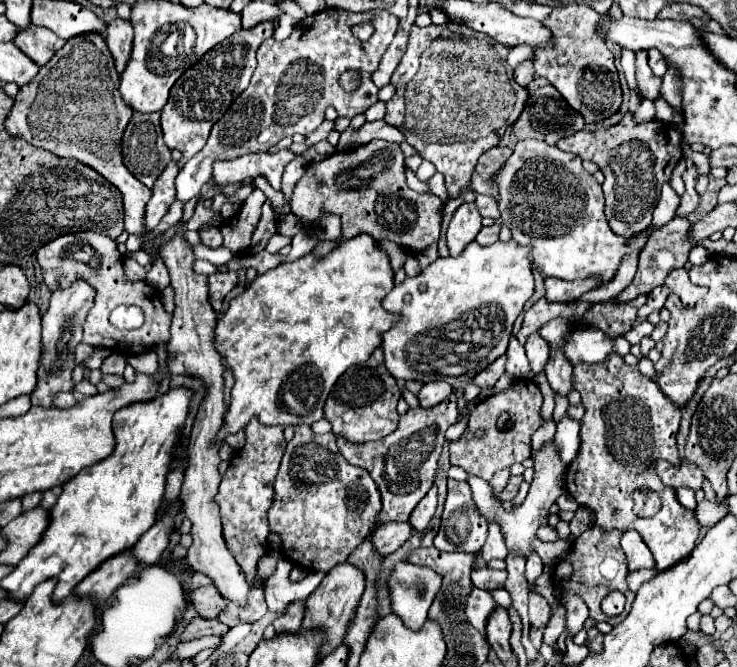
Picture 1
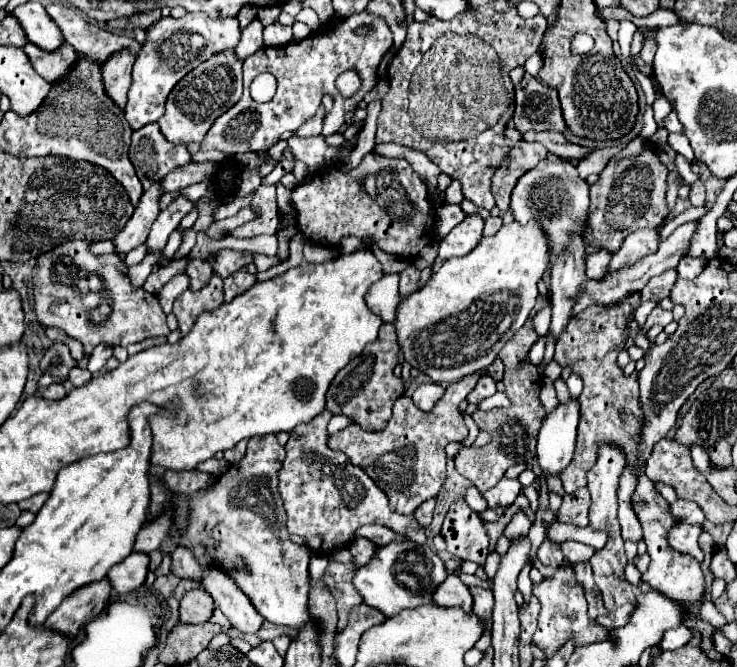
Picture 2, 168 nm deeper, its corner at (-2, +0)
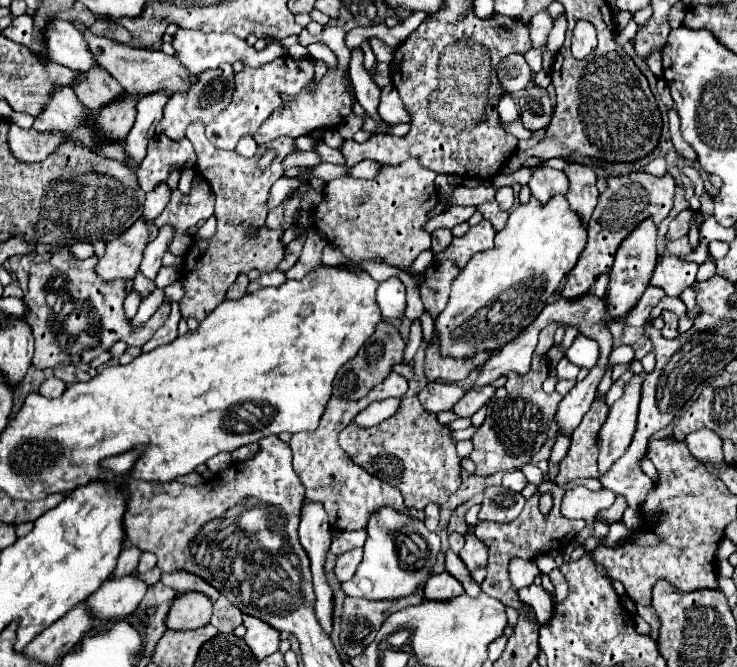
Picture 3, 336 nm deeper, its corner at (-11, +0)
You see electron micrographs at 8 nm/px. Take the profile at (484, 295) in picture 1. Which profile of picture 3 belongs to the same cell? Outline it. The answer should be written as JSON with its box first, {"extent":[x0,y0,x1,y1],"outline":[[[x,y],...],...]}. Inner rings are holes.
{"extent":[435,196,587,356],"outline":[[[553,196],[547,204],[541,204],[537,198],[531,198],[527,204],[519,204],[507,220],[507,226],[497,232],[495,248],[487,252],[475,254],[467,268],[459,274],[459,278],[451,284],[451,298],[443,314],[435,320],[435,328],[439,330],[441,352],[443,356],[471,356],[471,352],[479,352],[483,348],[495,350],[503,348],[511,342],[535,316],[545,308],[547,300],[557,292],[561,280],[573,270],[579,254],[587,244],[587,228],[581,222],[581,216],[571,210],[565,196]]]}

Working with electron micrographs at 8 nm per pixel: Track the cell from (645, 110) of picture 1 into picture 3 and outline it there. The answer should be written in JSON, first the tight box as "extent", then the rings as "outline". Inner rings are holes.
{"extent":[563,158,599,224],"outline":[[[567,158],[567,166],[563,168],[563,172],[569,178],[569,190],[567,190],[565,198],[569,200],[571,208],[575,212],[579,212],[583,224],[587,224],[593,208],[597,205],[597,198],[599,198],[599,192],[595,188],[597,176],[589,166],[575,168],[575,174],[573,174],[573,160],[571,158]],[[593,188],[595,188],[595,192],[593,192]]]}

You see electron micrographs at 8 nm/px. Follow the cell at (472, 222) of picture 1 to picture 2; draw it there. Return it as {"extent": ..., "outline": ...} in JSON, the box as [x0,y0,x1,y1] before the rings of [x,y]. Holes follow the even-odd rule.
{"extent":[434,214,484,270],"outline":[[[470,214],[456,228],[452,228],[452,232],[440,244],[440,252],[434,262],[434,270],[440,268],[440,264],[446,262],[448,258],[466,256],[480,242],[482,228],[484,228],[484,220],[480,214]]]}

